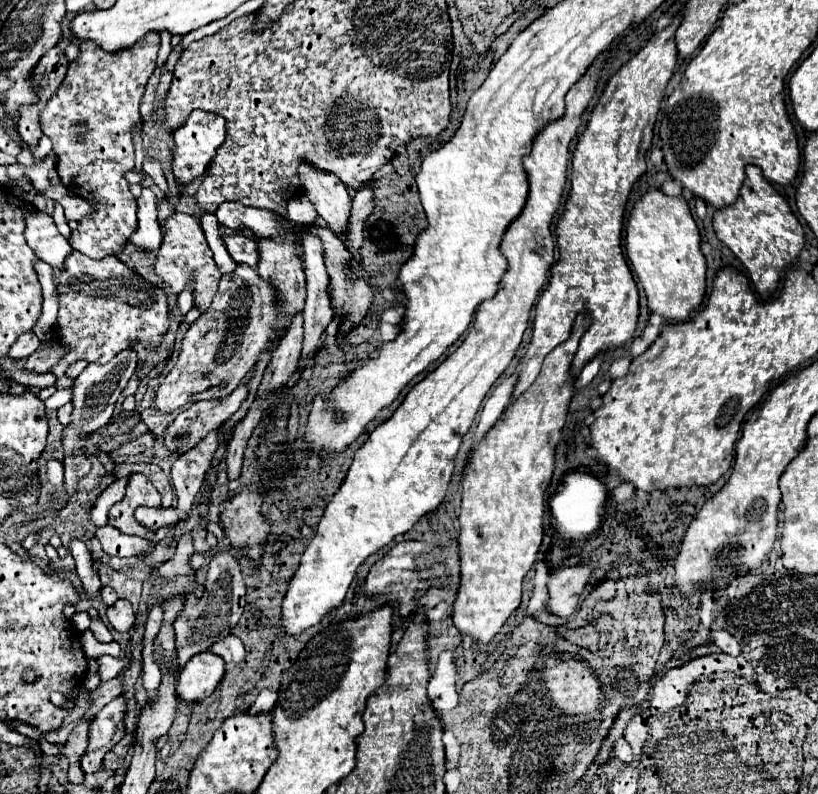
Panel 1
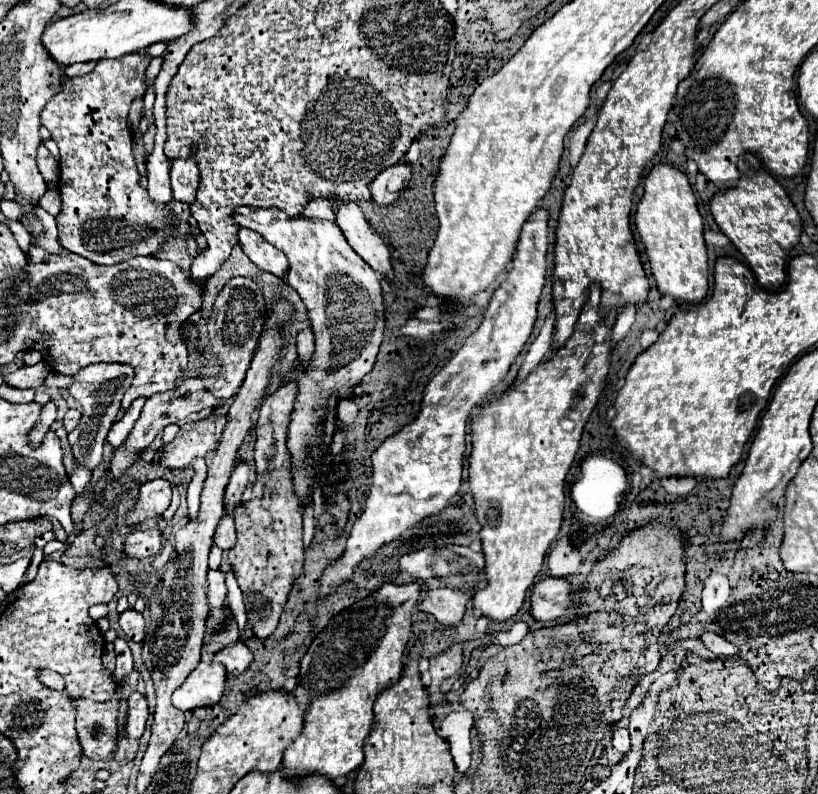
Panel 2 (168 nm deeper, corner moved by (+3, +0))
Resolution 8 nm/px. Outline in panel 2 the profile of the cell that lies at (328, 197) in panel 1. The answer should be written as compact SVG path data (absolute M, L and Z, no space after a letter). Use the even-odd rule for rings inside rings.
M330 199L334 203L336 213L336 225L344 233L348 245L378 273L384 277L392 277L392 265L390 265L390 251L386 243L380 239L378 233L372 231L368 221L364 219L362 209L348 201L342 203L338 199Z

